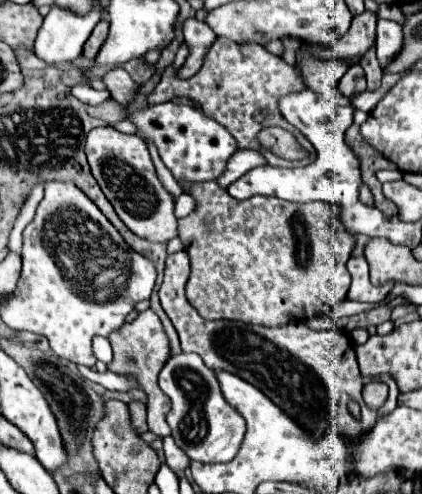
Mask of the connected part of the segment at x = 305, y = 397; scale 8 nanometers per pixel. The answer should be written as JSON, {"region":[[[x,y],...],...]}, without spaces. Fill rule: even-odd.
{"region":[[[182,250],[170,254],[166,260],[164,282],[160,286],[160,302],[180,336],[182,352],[196,352],[202,356],[206,366],[214,370],[232,372],[244,378],[246,382],[258,386],[272,402],[282,406],[282,410],[294,416],[294,420],[312,434],[322,434],[326,426],[336,424],[336,428],[344,436],[356,438],[376,422],[376,410],[368,408],[362,400],[362,386],[370,382],[370,378],[364,378],[360,374],[352,342],[342,330],[310,330],[306,324],[300,322],[292,322],[278,328],[266,328],[232,320],[204,320],[186,300],[184,288],[188,276],[188,252]],[[352,402],[356,402],[358,414],[354,414],[350,406]]]}

